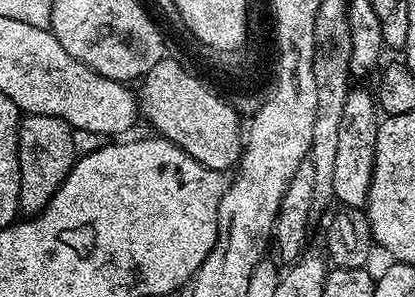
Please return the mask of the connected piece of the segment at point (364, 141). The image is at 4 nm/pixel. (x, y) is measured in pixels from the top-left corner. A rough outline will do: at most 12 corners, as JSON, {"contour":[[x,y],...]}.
{"contour":[[351,90],[334,156],[334,199],[363,208],[381,116]]}

